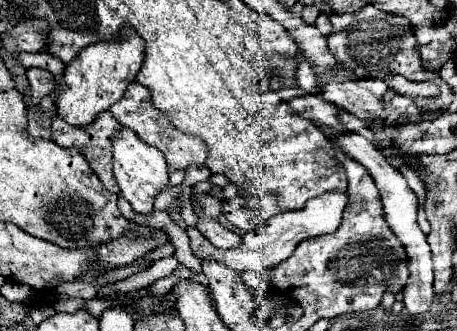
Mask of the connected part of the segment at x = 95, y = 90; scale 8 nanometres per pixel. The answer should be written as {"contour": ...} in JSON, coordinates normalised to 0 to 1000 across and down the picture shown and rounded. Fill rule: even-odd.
{"contour":[[[278,88],[278,100],[265,106],[260,130],[212,130],[199,142],[186,142],[168,178],[160,178],[129,245],[133,275],[125,287],[125,335],[138,366],[147,366],[160,384],[186,384],[204,372],[204,360],[234,335],[243,317],[252,317],[282,251],[295,245],[295,227],[309,208],[313,190],[313,160],[317,160],[317,130],[309,112],[295,112]]]}

